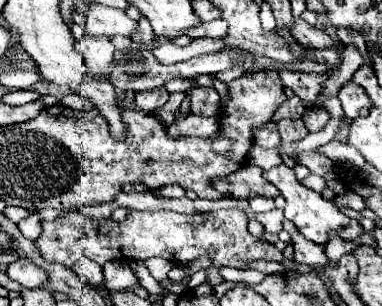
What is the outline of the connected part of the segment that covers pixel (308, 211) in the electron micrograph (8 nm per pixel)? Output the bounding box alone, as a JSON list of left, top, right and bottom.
[262,165,364,245]

